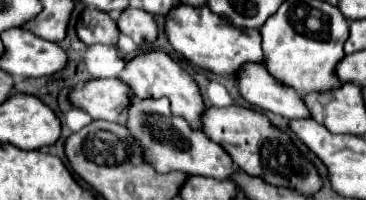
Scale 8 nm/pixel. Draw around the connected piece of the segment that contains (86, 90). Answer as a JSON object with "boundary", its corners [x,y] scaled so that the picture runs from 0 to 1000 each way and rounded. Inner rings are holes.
{"boundary":[[[246,395],[224,435],[197,445],[186,505],[235,555],[251,595],[284,595],[306,615],[344,605],[344,535],[361,505],[350,435],[328,395]]]}

